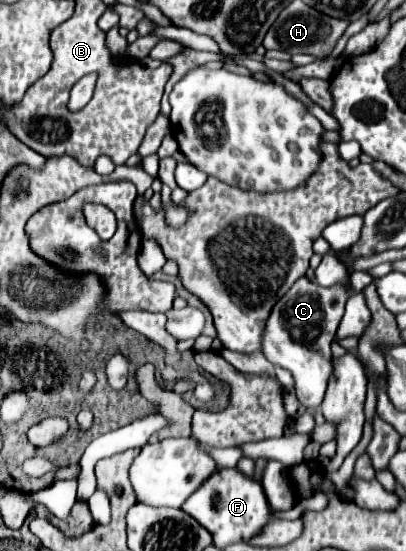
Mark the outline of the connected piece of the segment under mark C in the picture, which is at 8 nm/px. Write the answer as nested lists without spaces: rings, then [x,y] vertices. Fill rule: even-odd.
[[[307,277],[295,281],[295,285],[275,303],[261,335],[261,351],[273,365],[289,369],[295,377],[295,393],[303,405],[319,407],[327,389],[331,365],[331,341],[335,339],[337,325],[343,317],[345,303],[351,295],[349,283],[321,287]]]

